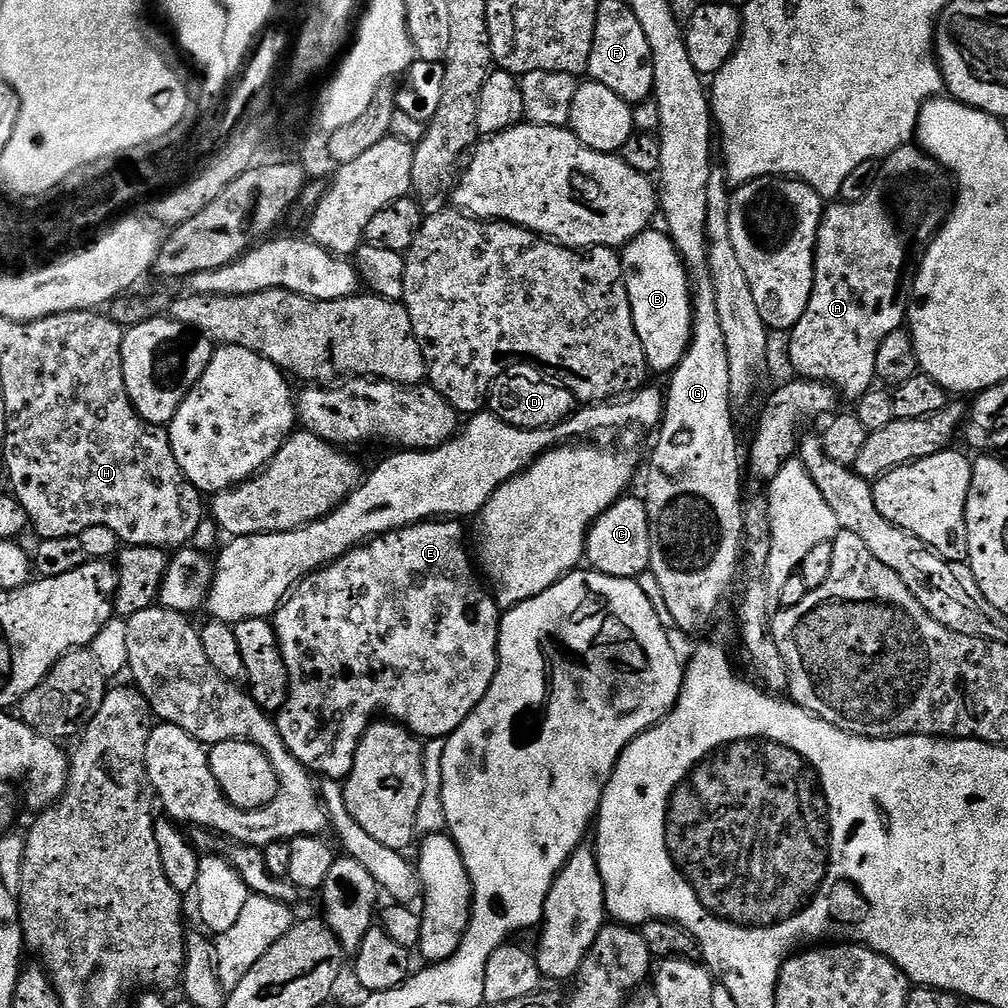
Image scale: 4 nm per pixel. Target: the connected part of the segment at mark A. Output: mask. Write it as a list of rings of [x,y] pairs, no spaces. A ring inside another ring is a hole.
[[[915,143],[906,144],[903,148],[894,150],[889,156],[883,157],[876,174],[877,185],[862,198],[853,204],[843,202],[832,202],[824,209],[824,217],[820,219],[820,229],[816,239],[816,261],[814,262],[814,290],[810,294],[810,302],[806,306],[806,314],[790,330],[788,340],[788,360],[792,363],[792,368],[797,377],[806,380],[820,380],[823,384],[830,384],[836,389],[841,397],[849,396],[852,402],[855,402],[873,387],[876,380],[876,359],[878,358],[878,346],[882,346],[886,334],[894,334],[901,331],[906,324],[906,313],[910,303],[910,289],[912,281],[916,279],[916,270],[920,263],[928,243],[933,236],[939,232],[944,221],[947,220],[950,211],[950,192],[948,196],[948,184],[950,188],[950,176],[945,172],[942,165],[929,156],[923,148]]]

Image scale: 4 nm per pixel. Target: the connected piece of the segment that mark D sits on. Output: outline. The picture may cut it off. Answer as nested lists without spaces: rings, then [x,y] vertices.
[[[514,364],[492,384],[486,401],[487,411],[515,428],[554,428],[577,411],[576,395],[549,378],[535,364]]]

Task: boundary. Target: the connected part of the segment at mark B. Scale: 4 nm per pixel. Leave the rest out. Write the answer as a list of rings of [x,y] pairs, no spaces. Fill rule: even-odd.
[[[649,230],[641,236],[634,237],[624,245],[620,261],[624,267],[626,294],[630,298],[630,310],[634,314],[634,330],[638,330],[638,338],[642,342],[642,350],[646,350],[646,362],[653,373],[671,373],[679,366],[682,358],[688,353],[688,343],[691,340],[691,289],[687,269],[680,258],[679,252],[672,245],[672,239],[667,231]]]

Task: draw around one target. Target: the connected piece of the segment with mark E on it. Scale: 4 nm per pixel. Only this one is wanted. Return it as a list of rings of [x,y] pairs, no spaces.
[[[437,518],[426,520],[423,524],[411,524],[408,528],[395,528],[384,536],[373,536],[359,548],[351,548],[333,564],[327,564],[326,567],[305,576],[288,599],[276,609],[274,627],[288,675],[288,700],[275,717],[275,723],[290,754],[294,754],[294,758],[298,758],[298,762],[302,762],[302,766],[317,777],[337,782],[347,780],[364,732],[381,714],[397,724],[403,724],[409,732],[425,741],[444,740],[454,730],[458,730],[462,722],[466,722],[468,715],[490,690],[492,679],[496,676],[502,612],[497,608],[491,591],[482,583],[474,567],[469,545],[468,548],[464,545],[464,528],[460,524],[463,523],[456,518]]]

